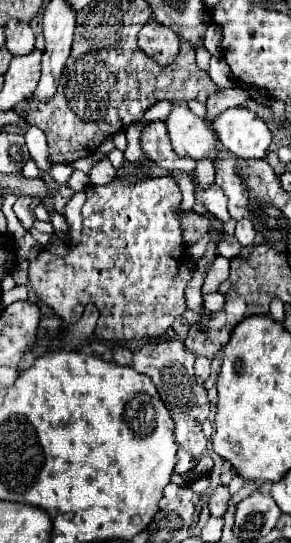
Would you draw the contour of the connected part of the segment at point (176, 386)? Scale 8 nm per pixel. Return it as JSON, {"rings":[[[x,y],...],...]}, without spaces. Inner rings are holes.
{"rings":[[[170,339],[164,343],[146,343],[142,349],[134,351],[134,361],[132,367],[138,373],[144,373],[152,377],[166,409],[170,411],[174,419],[174,439],[178,443],[178,463],[176,463],[176,473],[184,475],[192,471],[198,463],[198,459],[206,451],[206,435],[202,431],[202,423],[208,419],[210,413],[210,403],[206,397],[206,389],[194,381],[194,361],[196,355],[190,353],[184,343],[178,339]]]}

